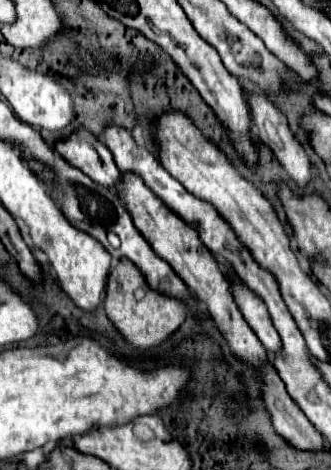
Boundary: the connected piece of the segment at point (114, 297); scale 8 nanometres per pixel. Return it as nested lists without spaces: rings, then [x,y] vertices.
[[[119,259],[119,263],[109,271],[107,277],[105,311],[131,345],[135,345],[137,349],[147,349],[151,345],[159,345],[185,321],[187,305],[183,305],[183,301],[153,291],[147,285],[143,273],[135,267],[135,263],[131,263],[129,259]]]

